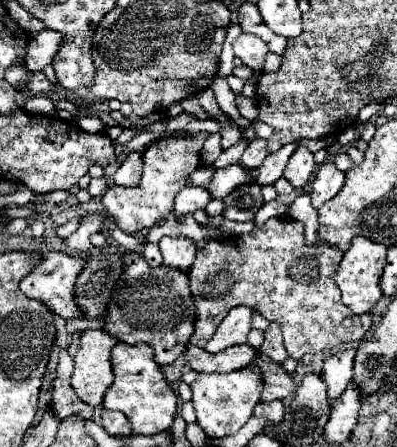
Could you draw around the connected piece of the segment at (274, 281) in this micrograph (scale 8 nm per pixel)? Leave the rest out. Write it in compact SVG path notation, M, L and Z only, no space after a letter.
M272 217L262 227L254 227L248 235L239 236L237 239L232 237L224 241L210 239L202 249L198 249L198 255L192 267L188 269L192 297L196 303L196 331L190 339L192 345L204 347L212 339L224 315L238 305L248 305L268 321L278 323L282 329L286 351L296 361L300 361L302 355L306 353L320 353L320 351L336 349L346 343L360 341L368 333L372 325L372 315L370 313L354 315L352 311L348 311L348 307L342 305L340 291L334 283L334 275L344 253L332 247L330 243L318 241L316 245L306 245L302 231L304 227L296 219L282 221L278 217Z

